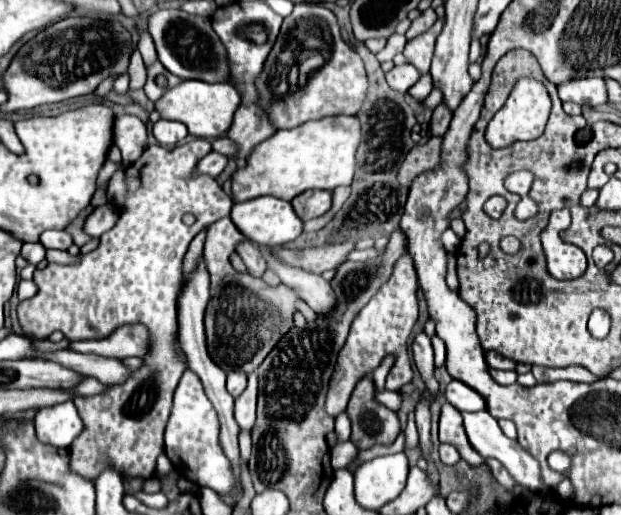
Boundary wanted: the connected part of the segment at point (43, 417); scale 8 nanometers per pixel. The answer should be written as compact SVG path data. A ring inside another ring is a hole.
M72 401L38 409L34 417L36 437L42 443L54 445L54 447L68 447L74 437L80 435L84 429L82 419L78 417L78 411Z

